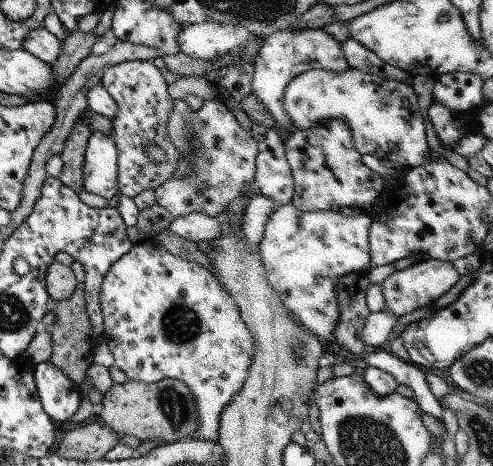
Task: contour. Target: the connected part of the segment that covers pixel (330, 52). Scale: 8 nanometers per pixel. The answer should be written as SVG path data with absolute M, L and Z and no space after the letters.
M322 28L282 30L266 35L263 38L262 47L256 51L252 65L251 93L255 95L257 101L262 103L274 119L276 130L290 124L290 120L281 104L283 89L288 82L301 73L310 70L323 69L343 72L350 68L344 59L339 43Z

